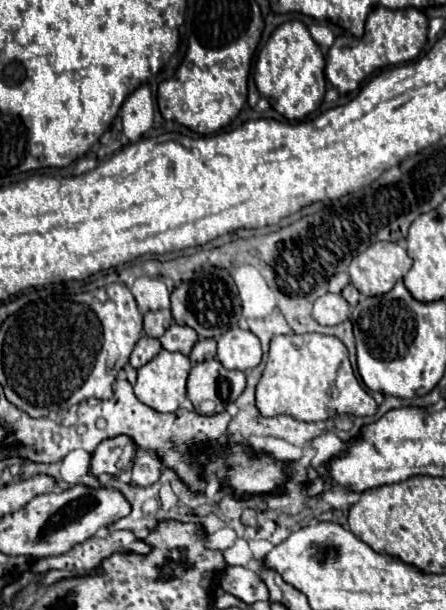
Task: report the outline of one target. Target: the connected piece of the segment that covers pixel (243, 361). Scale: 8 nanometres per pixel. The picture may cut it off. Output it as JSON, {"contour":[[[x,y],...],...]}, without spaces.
{"contour":[[[233,326],[217,342],[217,360],[227,370],[249,370],[261,362],[261,344],[259,338],[249,332]]]}

